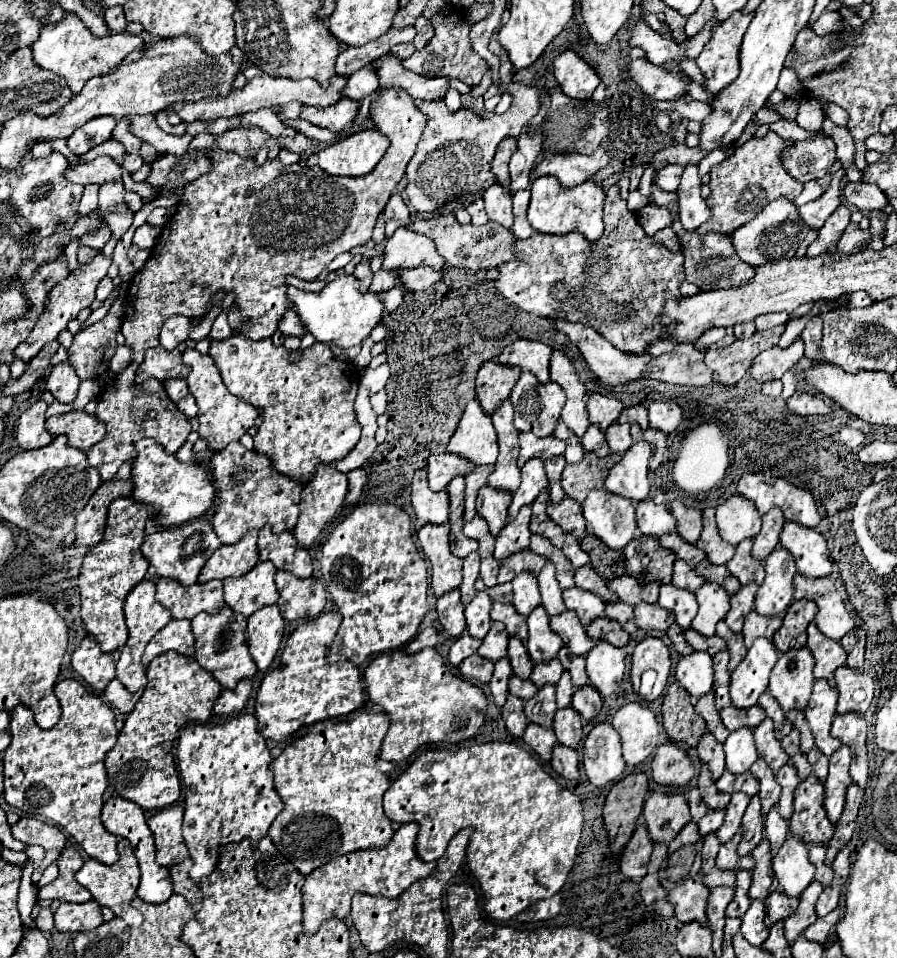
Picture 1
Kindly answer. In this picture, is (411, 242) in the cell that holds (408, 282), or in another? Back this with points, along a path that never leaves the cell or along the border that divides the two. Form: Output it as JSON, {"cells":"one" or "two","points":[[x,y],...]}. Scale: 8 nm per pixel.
{"cells":"two","points":[[396,270],[415,268],[420,267],[421,265],[428,265],[433,267],[433,269],[438,270],[447,270]]}

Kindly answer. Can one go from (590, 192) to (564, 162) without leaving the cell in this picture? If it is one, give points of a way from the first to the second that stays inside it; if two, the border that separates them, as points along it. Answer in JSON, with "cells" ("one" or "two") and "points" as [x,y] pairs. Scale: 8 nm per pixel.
{"cells":"two","points":[[531,181],[545,175],[550,175],[557,177],[561,185],[572,187],[591,179]]}

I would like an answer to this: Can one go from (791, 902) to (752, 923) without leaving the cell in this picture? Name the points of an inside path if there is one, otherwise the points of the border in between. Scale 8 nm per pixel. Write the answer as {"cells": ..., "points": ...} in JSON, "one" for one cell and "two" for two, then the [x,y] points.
{"cells":"two","points":[[764,900],[764,904],[766,907],[764,920],[765,925],[767,925],[767,927],[769,928]]}

